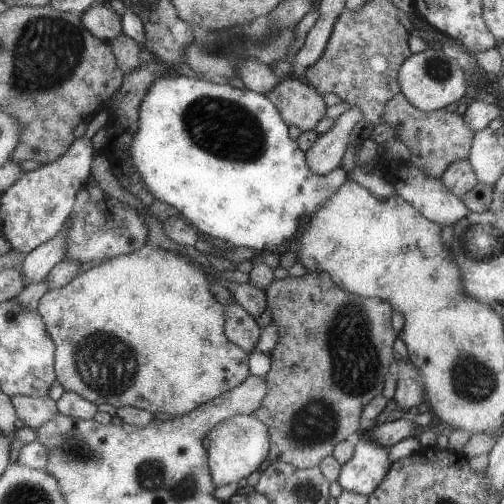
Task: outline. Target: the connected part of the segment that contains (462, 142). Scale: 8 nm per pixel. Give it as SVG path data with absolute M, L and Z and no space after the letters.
M401 92L385 102L380 123L385 123L395 130L395 138L403 142L411 152L409 164L429 174L429 178L440 178L452 162L465 160L472 152L475 132L462 116L455 111L447 112L445 108L429 112L417 110Z

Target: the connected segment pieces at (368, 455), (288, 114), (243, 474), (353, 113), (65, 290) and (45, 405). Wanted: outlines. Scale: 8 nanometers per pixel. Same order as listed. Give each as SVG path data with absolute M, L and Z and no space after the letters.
M372 422L356 431L353 454L345 464L340 465L336 481L343 491L353 491L365 496L373 493L392 466L388 459L389 447L377 446L377 442L369 438L369 434L363 434L371 427Z
M280 78L265 95L276 105L284 122L300 131L313 131L315 124L325 116L327 107L321 94L297 78Z
M255 415L228 418L217 422L209 434L209 466L212 470L212 481L215 487L224 486L231 482L242 484L251 473L255 473L259 464L268 456L271 439L268 427Z
M350 106L334 120L331 128L318 135L311 148L304 152L305 162L311 172L325 174L340 166L349 132L361 118L361 110Z
M145 244L135 253L125 254L119 258L111 258L109 262L91 267L89 270L73 278L67 285L59 290L48 290L38 301L37 314L44 319L47 334L55 343L55 374L64 391L72 392L93 404L111 404L114 408L135 407L151 412L151 414L167 414L167 416L180 417L191 413L197 406L212 398L219 397L221 393L235 389L240 382L249 376L247 370L247 351L233 342L228 341L224 332L225 308L213 298L211 284L203 278L203 274L185 262L185 258L171 251L160 249L154 245Z
M13 395L10 401L15 411L15 418L33 431L43 422L47 424L47 420L53 420L58 413L55 402L47 395L38 397Z

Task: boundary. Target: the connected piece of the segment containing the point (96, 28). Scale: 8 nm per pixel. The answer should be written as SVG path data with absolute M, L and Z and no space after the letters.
M93 4L81 14L81 22L87 27L89 34L101 41L112 41L120 36L120 16L111 10L109 6Z

